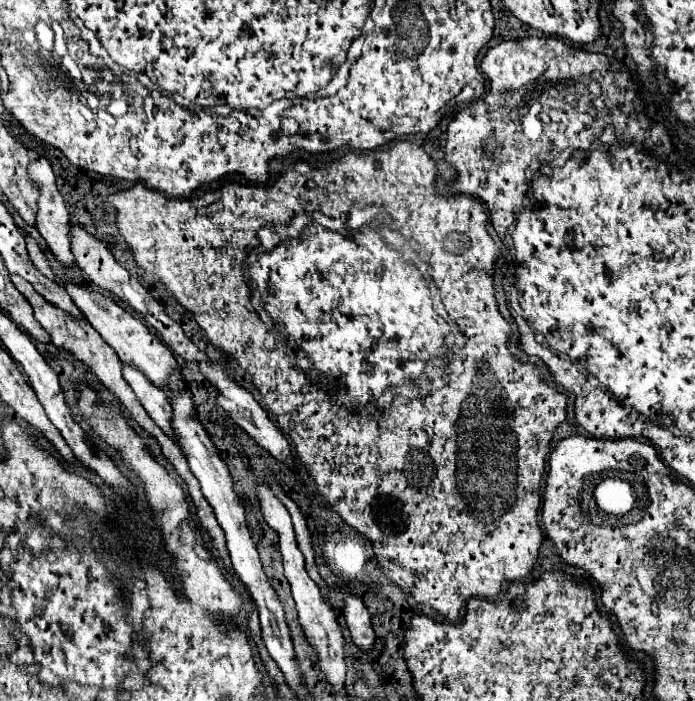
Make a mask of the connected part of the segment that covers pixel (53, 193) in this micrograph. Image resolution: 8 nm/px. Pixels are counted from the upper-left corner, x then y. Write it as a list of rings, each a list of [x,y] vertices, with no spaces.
[[[38,159],[28,167],[30,177],[40,187],[40,199],[38,199],[38,231],[44,237],[48,249],[52,255],[64,265],[74,265],[74,255],[70,249],[72,237],[70,237],[70,213],[66,209],[66,203],[56,189],[54,173],[48,163],[48,159]]]

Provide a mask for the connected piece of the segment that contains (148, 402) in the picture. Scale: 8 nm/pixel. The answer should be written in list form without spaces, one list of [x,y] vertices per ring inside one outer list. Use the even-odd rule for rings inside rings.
[[[122,363],[122,375],[128,381],[128,385],[132,387],[132,391],[136,393],[138,401],[142,403],[142,407],[148,411],[148,415],[152,417],[152,421],[168,435],[172,437],[172,409],[168,407],[168,399],[164,395],[164,391],[160,391],[158,387],[154,387],[144,373],[140,373],[138,369],[134,369],[128,363]]]

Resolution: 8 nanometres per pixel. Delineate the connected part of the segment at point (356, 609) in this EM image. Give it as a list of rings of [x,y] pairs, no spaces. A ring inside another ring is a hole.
[[[346,593],[342,615],[346,619],[352,645],[362,651],[370,651],[374,645],[374,629],[370,625],[370,611],[366,609],[364,601],[354,593]]]

